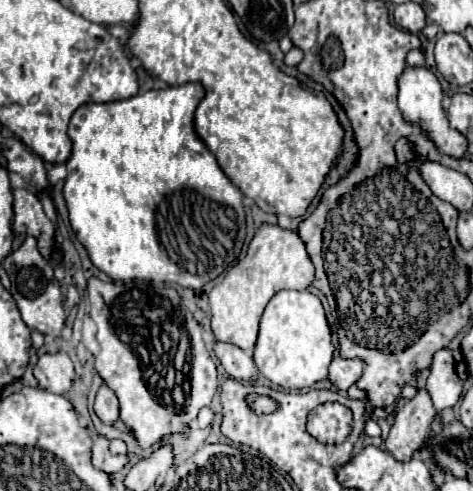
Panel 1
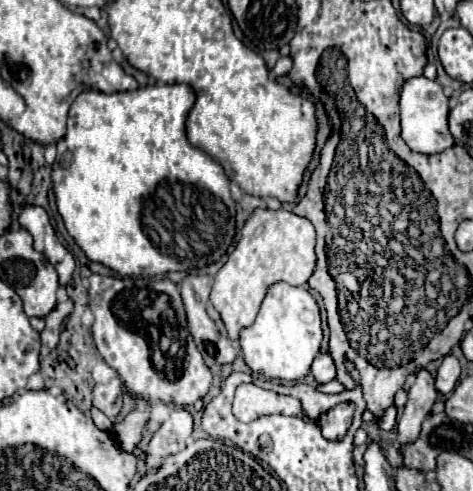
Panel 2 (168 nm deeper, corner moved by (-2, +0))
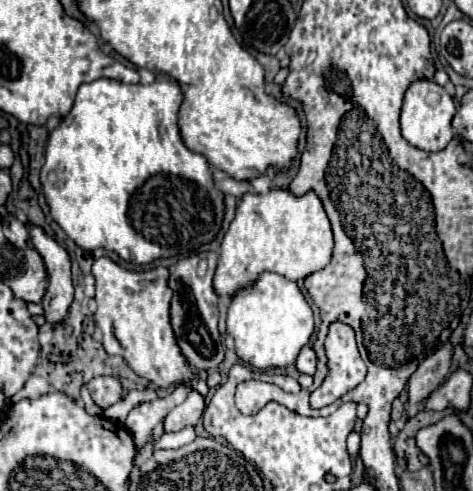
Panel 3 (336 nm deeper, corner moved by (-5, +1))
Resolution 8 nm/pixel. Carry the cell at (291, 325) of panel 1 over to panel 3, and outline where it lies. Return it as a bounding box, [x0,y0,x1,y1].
[227,272,313,370]

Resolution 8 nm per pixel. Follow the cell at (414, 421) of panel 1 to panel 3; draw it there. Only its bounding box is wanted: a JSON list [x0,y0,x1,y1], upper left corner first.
[409,342,453,404]

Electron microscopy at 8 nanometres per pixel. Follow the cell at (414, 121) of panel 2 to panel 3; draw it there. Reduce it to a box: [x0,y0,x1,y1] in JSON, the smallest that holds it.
[401,80,455,152]

